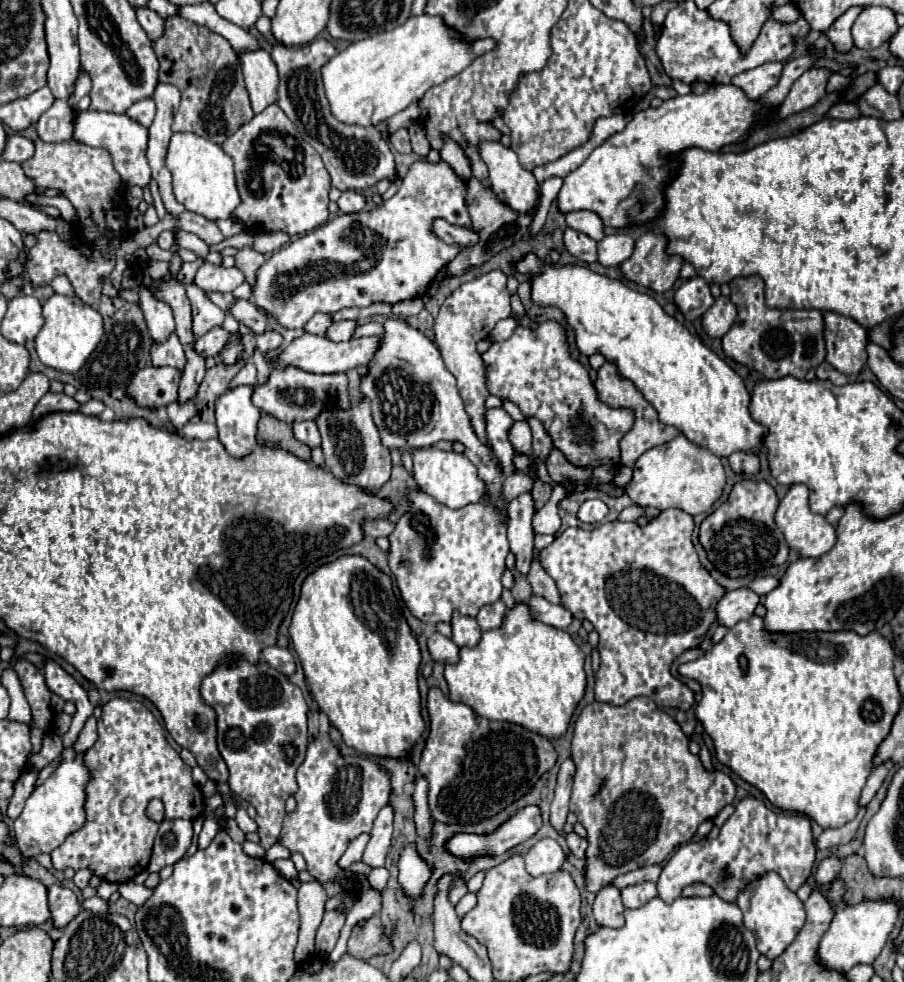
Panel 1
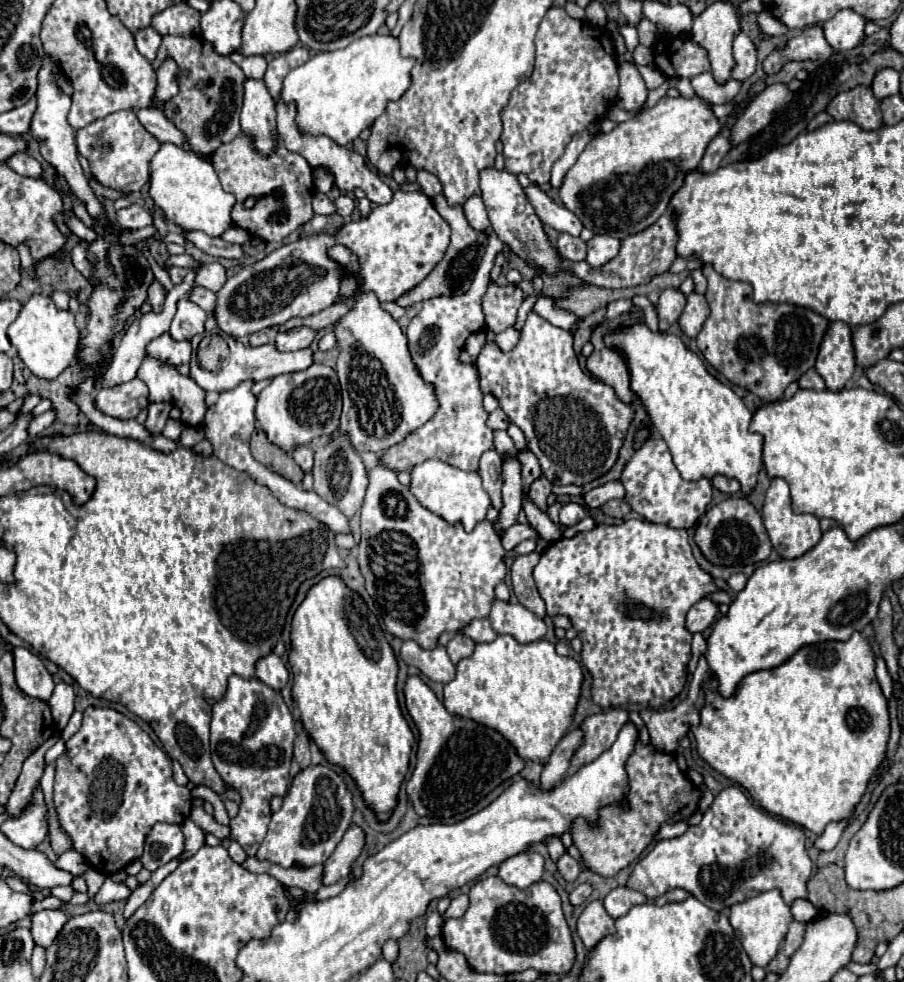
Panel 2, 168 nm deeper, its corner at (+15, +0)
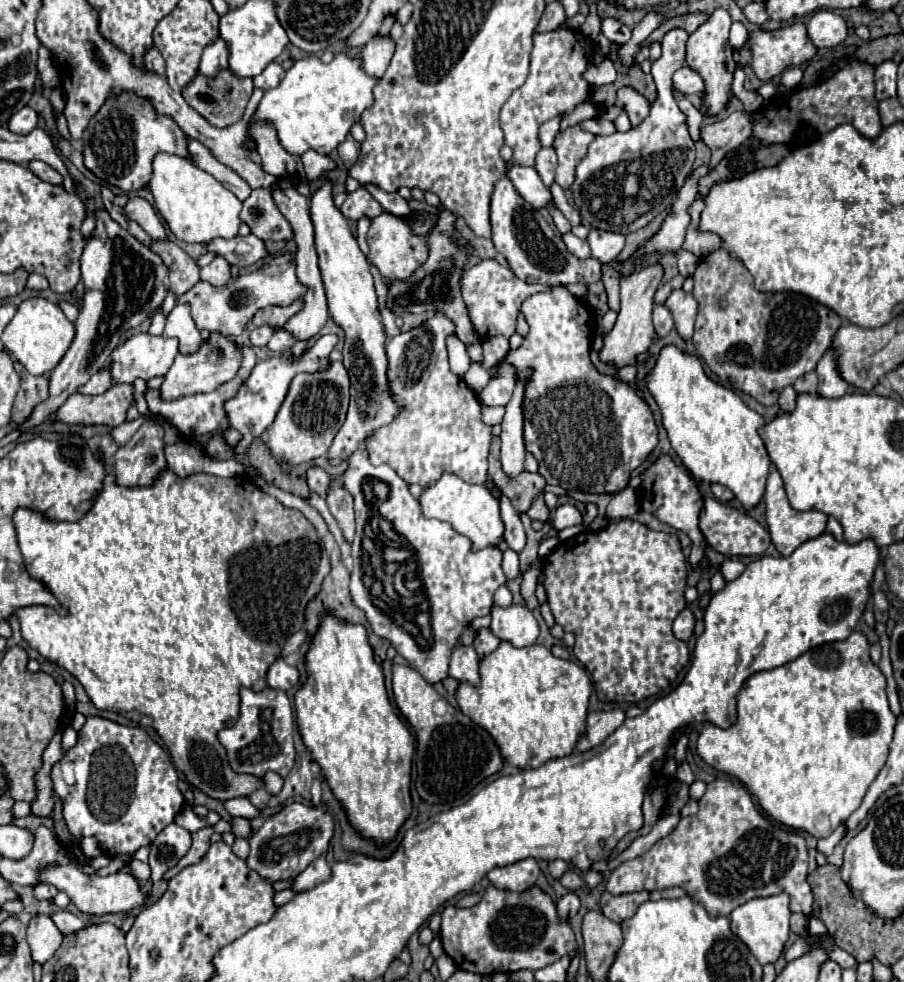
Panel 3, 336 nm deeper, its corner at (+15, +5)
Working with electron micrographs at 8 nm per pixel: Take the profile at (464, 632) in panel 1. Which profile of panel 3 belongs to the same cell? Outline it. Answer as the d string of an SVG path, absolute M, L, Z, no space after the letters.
M459 646L453 650L451 664L449 664L449 676L455 680L465 680L473 686L479 682L479 656L473 650L473 646Z

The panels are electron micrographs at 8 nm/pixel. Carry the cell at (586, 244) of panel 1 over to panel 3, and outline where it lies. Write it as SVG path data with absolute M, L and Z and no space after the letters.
M569 232L569 234L565 234L565 236L563 236L563 242L565 242L567 250L569 250L573 256L577 256L579 260L585 260L585 258L589 258L589 256L591 256L587 240L581 240L581 238L577 238L577 236L573 236L573 234Z

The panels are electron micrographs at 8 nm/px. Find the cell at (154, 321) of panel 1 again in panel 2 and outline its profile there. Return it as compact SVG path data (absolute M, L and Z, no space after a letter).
M189 271L185 275L185 281L179 287L173 287L169 291L167 301L165 301L165 307L163 307L161 313L149 312L133 319L133 323L129 325L129 329L127 329L127 333L125 333L119 349L113 353L113 361L111 361L109 369L107 369L107 375L103 377L103 387L111 387L111 385L119 385L119 383L131 381L137 375L137 369L139 369L141 361L145 359L145 347L151 343L151 339L155 339L155 337L159 337L159 335L163 335L163 333L169 331L169 323L171 323L171 319L175 315L175 305L177 305L179 299L185 297L185 291L193 287L193 277L195 277L195 271Z

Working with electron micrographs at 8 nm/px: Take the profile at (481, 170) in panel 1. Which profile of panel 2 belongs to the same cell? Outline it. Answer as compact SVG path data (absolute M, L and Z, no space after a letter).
M473 195L467 199L467 203L463 205L465 209L465 217L469 221L469 225L477 231L485 231L489 233L489 247L479 263L479 269L475 273L475 279L469 287L469 291L465 291L465 295L441 295L441 297L433 297L433 299L427 299L423 303L423 309L413 317L413 323L409 323L407 327L407 339L409 339L409 351L411 351L411 357L421 373L421 377L429 383L433 383L437 387L437 399L439 399L439 411L423 425L419 427L417 431L413 431L405 441L401 441L399 445L393 445L389 447L381 459L385 461L387 467L391 467L393 471L409 471L413 465L417 463L423 463L425 459L441 459L457 469L463 469L463 471L477 471L479 469L479 457L487 451L487 449L493 449L493 431L485 425L487 421L487 411L483 409L481 405L481 399L483 399L483 393L479 389L479 371L475 369L475 365L465 365L461 363L459 355L465 347L465 339L473 333L479 333L485 329L485 315L483 315L483 307L481 307L481 301L485 297L485 291L489 287L489 273L493 269L493 263L495 263L495 257L501 253L503 249L503 243L501 239L491 231L491 223L489 223L489 217L487 217L487 211L485 211L485 205L481 201L479 195Z

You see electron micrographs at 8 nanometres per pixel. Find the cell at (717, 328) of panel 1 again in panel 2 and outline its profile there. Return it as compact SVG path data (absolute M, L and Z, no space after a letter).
M699 293L687 295L687 307L685 307L683 315L679 317L681 331L689 337L697 337L697 333L705 325L707 317L709 317L709 303L707 303L705 295L699 295Z

